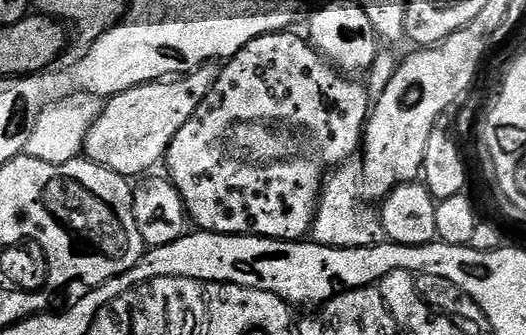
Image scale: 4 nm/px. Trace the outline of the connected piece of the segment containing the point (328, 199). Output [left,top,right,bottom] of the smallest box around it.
[310,163,384,248]

